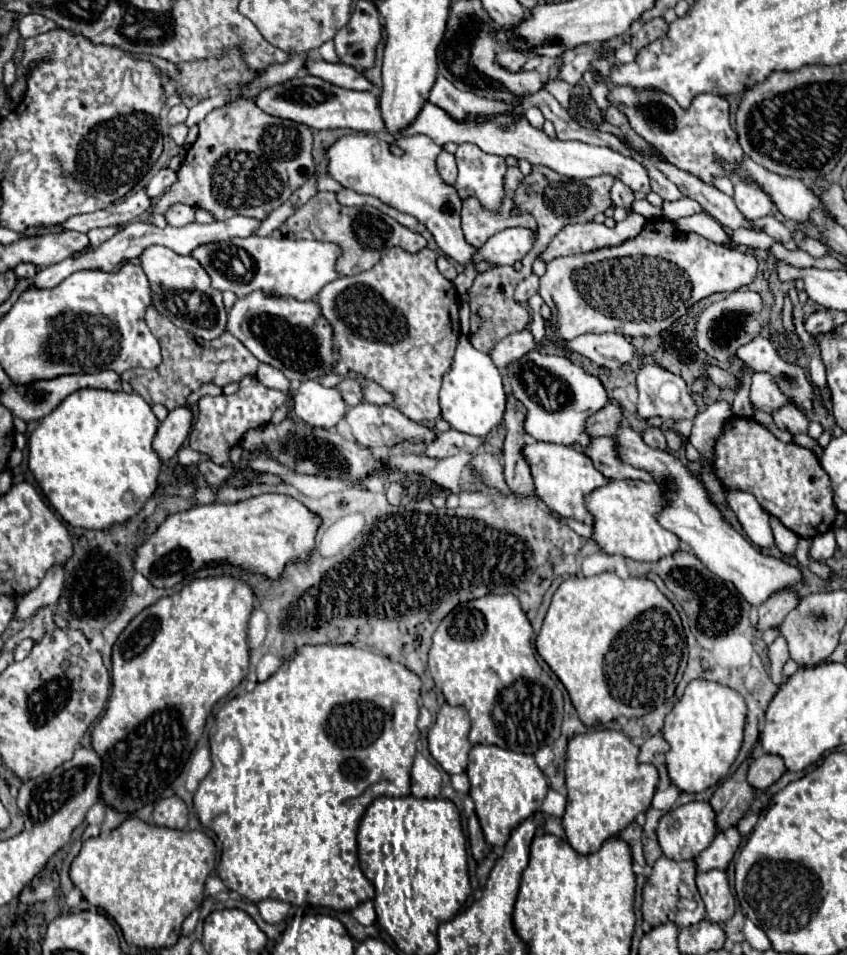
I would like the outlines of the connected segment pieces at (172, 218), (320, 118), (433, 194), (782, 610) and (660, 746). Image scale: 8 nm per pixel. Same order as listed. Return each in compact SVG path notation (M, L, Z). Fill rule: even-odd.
M174 204L164 216L168 220L170 226L186 226L190 222L194 222L194 206L186 206L186 204Z
M310 74L292 78L288 82L282 82L282 84L270 86L270 88L264 88L264 90L260 90L260 94L256 94L256 98L252 102L270 116L302 122L314 130L354 128L360 132L388 134L388 130L382 122L382 116L380 116L378 96L374 96L372 92L346 90L346 88L328 84L316 76L310 76Z
M368 134L344 136L328 150L330 176L338 180L344 188L350 188L358 194L376 196L388 206L394 206L400 212L414 216L432 232L438 248L448 258L456 260L458 264L472 264L472 254L476 252L476 248L464 240L460 228L460 198L454 186L448 186L436 170L436 158L442 148L424 134L402 136L398 144L404 148L404 156L400 158L390 154L388 150L390 144L386 140L380 138L376 140ZM376 142L378 142L378 162L374 156Z
M780 590L772 594L766 602L758 606L758 628L766 630L782 624L788 612L792 612L800 602L800 596L794 590Z
M656 734L656 736L650 736L642 746L640 746L640 756L638 760L640 762L654 762L656 758L660 758L662 754L668 752L668 742L662 738L662 734Z

